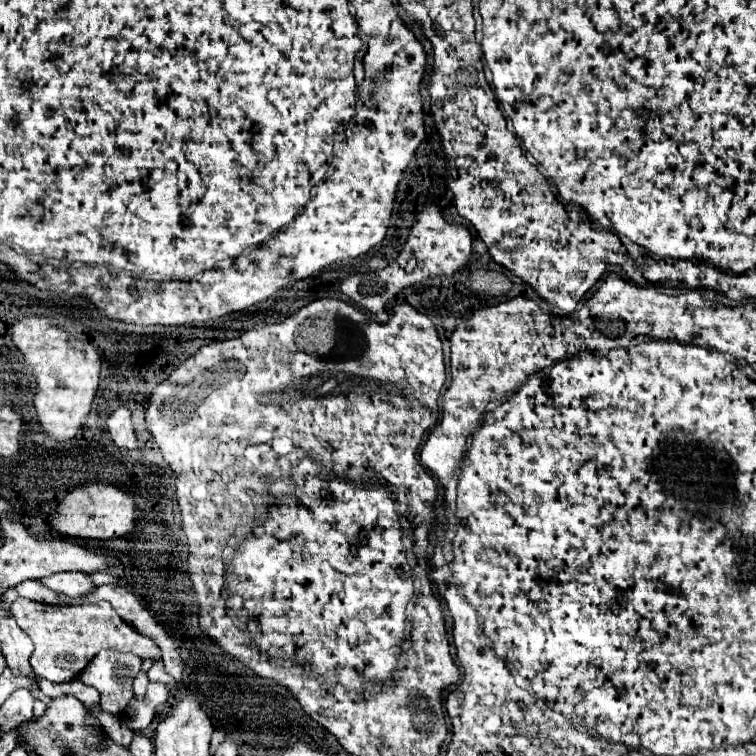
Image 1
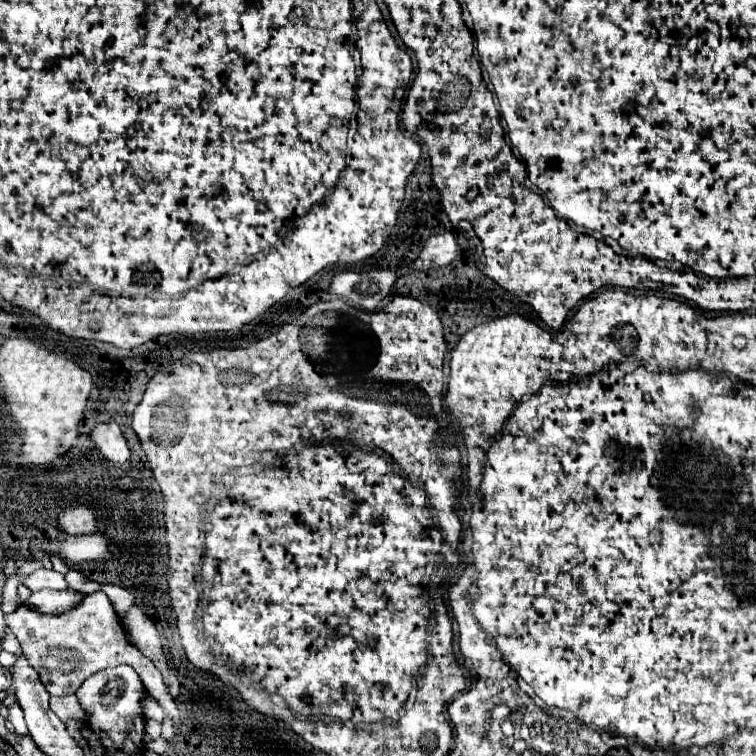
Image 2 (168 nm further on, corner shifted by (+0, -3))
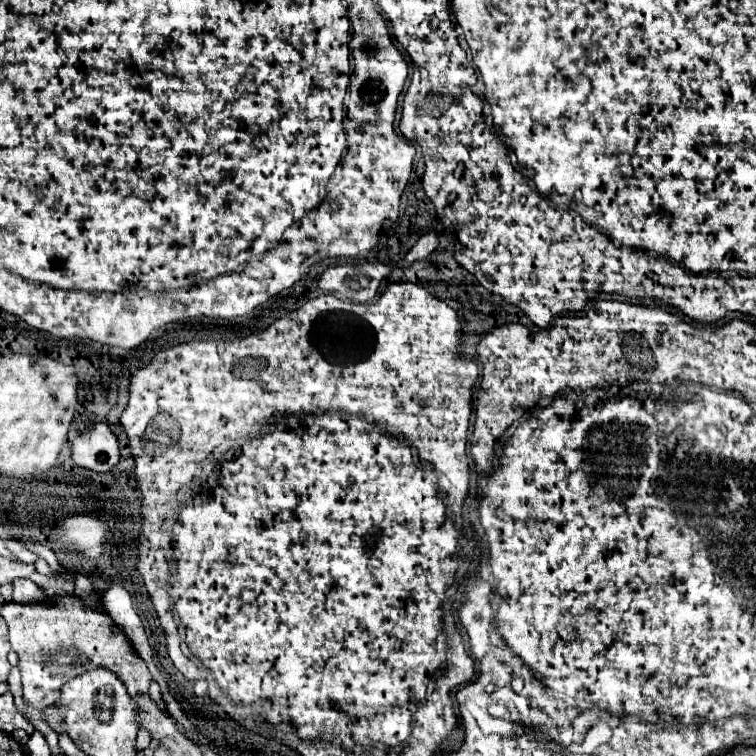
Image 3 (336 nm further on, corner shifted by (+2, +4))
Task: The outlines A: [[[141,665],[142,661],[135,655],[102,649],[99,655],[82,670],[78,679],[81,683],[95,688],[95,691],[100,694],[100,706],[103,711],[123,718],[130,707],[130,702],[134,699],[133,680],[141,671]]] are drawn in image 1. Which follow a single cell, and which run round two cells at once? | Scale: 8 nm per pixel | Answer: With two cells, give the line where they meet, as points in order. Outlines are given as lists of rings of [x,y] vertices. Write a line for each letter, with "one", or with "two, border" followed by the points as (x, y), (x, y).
A: one

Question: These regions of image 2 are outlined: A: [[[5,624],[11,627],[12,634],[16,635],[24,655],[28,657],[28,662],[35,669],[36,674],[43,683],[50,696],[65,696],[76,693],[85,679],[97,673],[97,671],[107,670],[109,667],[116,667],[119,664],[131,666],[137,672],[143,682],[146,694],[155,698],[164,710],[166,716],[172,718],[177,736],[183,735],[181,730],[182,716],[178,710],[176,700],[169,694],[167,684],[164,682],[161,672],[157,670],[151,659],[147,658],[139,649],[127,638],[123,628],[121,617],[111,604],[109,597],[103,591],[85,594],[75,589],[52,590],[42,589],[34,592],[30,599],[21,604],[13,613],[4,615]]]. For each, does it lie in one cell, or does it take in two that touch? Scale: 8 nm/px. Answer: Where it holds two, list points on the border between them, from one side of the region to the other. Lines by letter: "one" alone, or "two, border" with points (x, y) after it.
A: two, border (87, 595), (76, 606), (58, 614), (44, 613), (23, 604)

